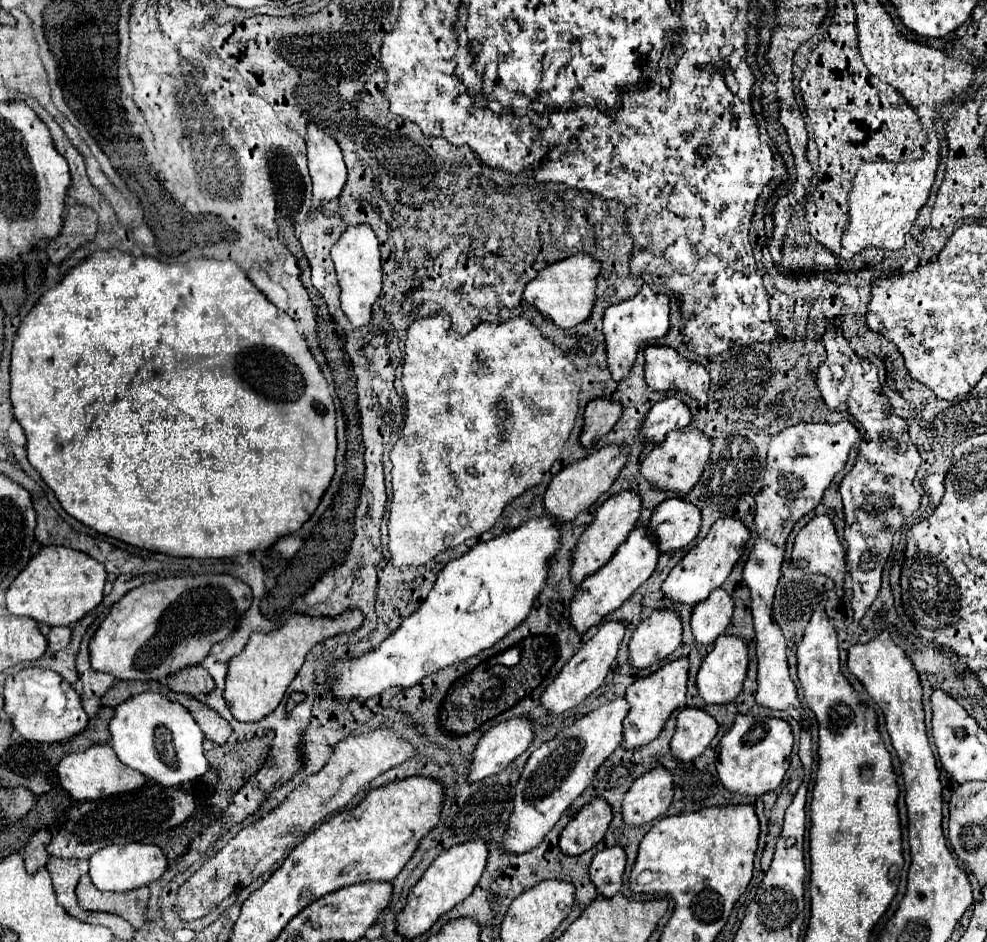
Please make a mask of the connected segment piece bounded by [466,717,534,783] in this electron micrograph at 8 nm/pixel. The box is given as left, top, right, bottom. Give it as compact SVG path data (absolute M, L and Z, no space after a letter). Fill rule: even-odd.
M514 717L486 731L472 751L466 781L478 783L506 769L510 761L528 749L534 737L532 727L534 725L526 717Z

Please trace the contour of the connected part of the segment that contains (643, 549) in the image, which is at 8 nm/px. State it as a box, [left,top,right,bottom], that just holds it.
[570,527,660,635]

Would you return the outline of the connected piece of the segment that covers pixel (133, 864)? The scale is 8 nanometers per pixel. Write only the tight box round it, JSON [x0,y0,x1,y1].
[90,843,168,891]

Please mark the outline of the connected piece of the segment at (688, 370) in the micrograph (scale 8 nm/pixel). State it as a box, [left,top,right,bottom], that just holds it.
[644,345,710,405]

